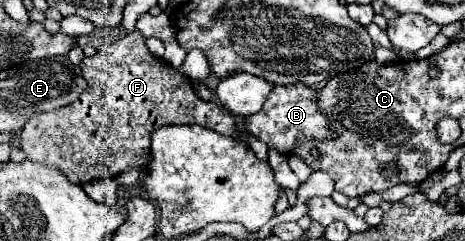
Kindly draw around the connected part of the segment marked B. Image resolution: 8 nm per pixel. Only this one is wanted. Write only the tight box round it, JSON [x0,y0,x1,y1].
[244,84,336,154]

